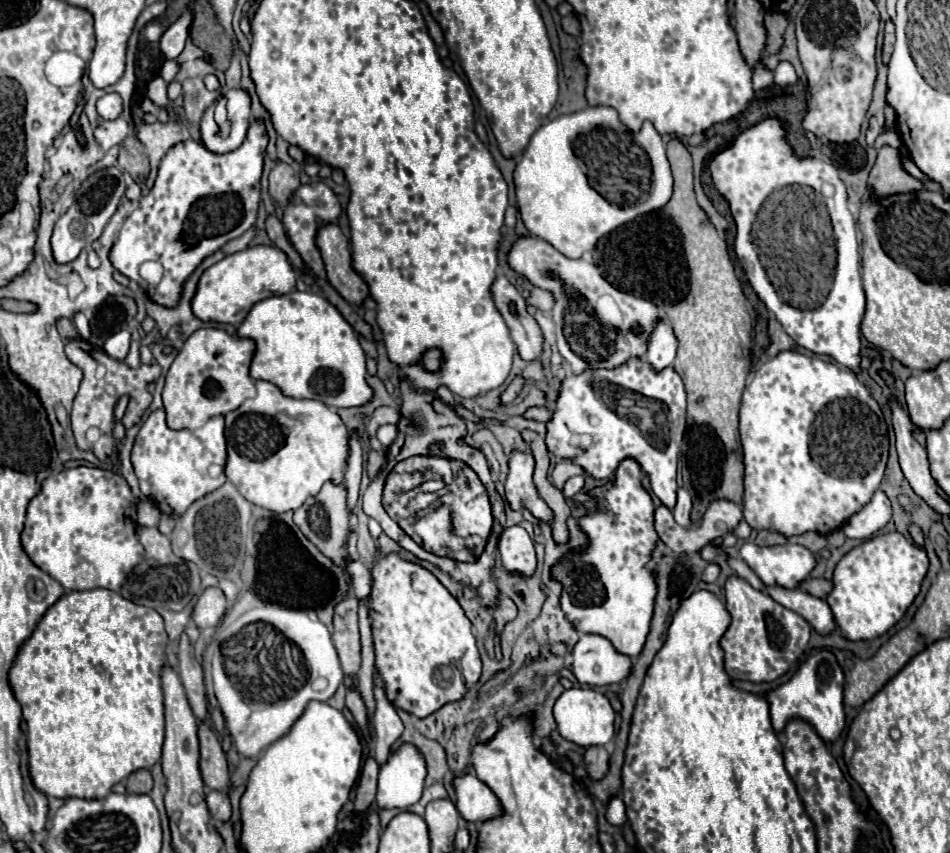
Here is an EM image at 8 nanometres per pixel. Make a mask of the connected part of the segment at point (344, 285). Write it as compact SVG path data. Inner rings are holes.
M326 223L316 233L316 247L326 265L330 285L348 301L360 305L368 295L368 285L352 269L352 255L348 251L348 237L336 223Z

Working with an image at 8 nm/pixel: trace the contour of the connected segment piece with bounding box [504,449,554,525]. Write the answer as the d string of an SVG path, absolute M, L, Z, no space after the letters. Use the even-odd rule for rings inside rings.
M514 449L508 455L508 477L504 483L506 501L510 509L514 511L528 509L540 523L550 525L554 521L554 513L536 489L536 483L532 479L534 465L536 463L534 463L534 455L530 449L526 451Z

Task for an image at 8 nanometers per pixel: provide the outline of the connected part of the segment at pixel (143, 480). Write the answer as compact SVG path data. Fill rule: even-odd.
M156 409L140 427L134 449L132 465L140 481L140 491L162 505L172 517L180 517L194 501L216 491L226 483L226 437L224 417L212 417L198 429L170 429L166 425L164 409Z

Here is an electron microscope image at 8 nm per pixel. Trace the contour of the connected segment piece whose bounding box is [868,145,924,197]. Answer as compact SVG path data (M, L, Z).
M884 145L878 151L876 165L870 171L868 179L868 189L874 191L876 195L894 195L894 193L908 193L908 191L918 191L922 189L922 181L912 177L908 171L902 167L902 157L900 151Z

